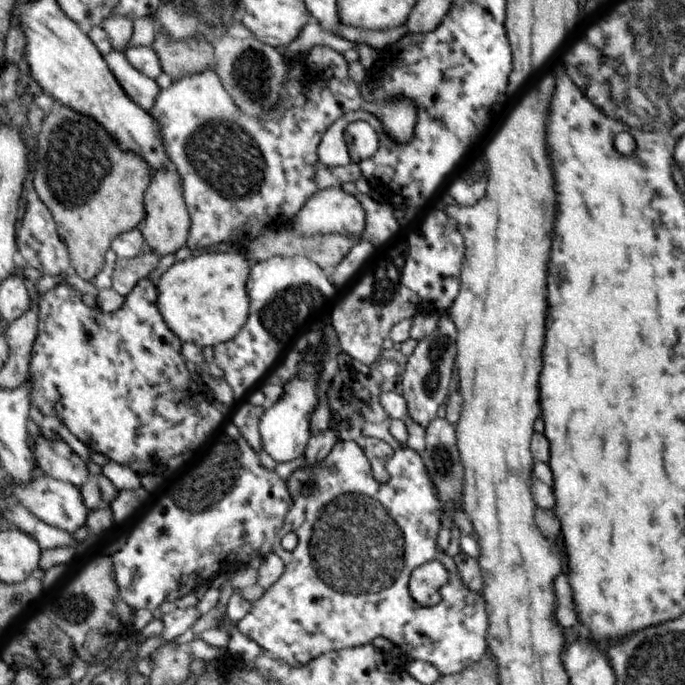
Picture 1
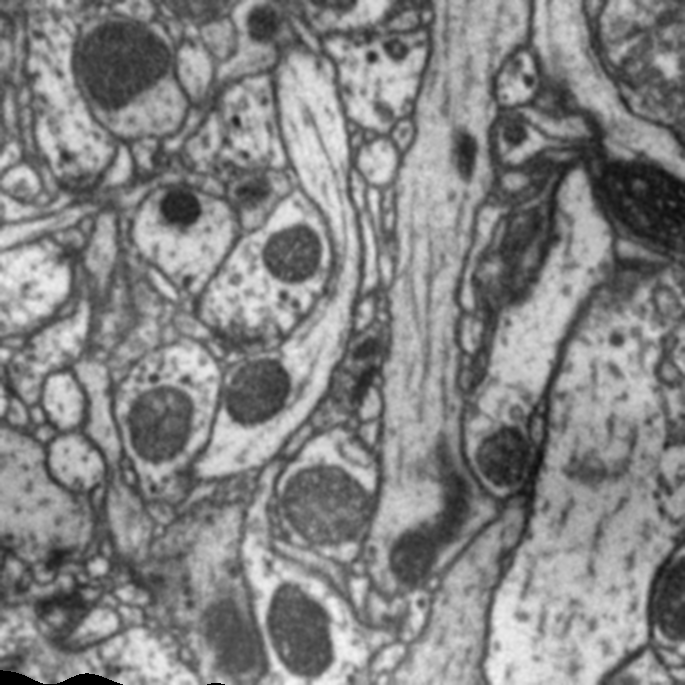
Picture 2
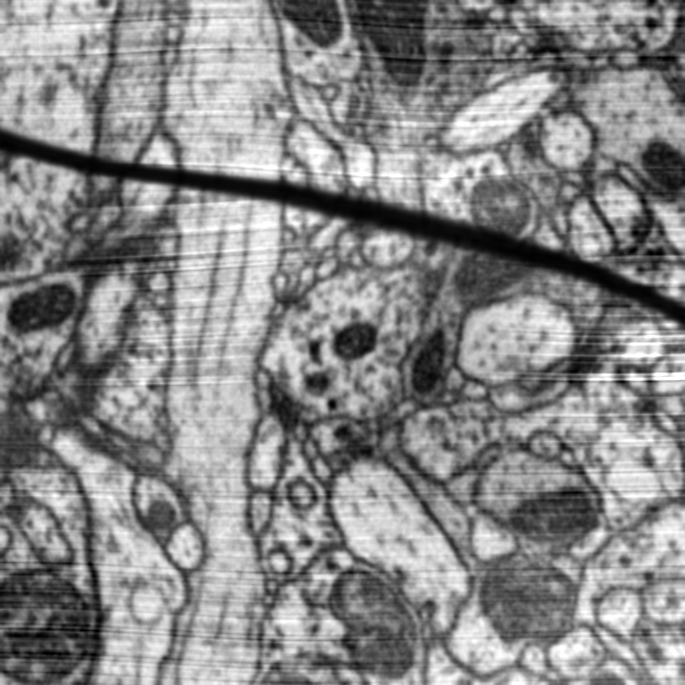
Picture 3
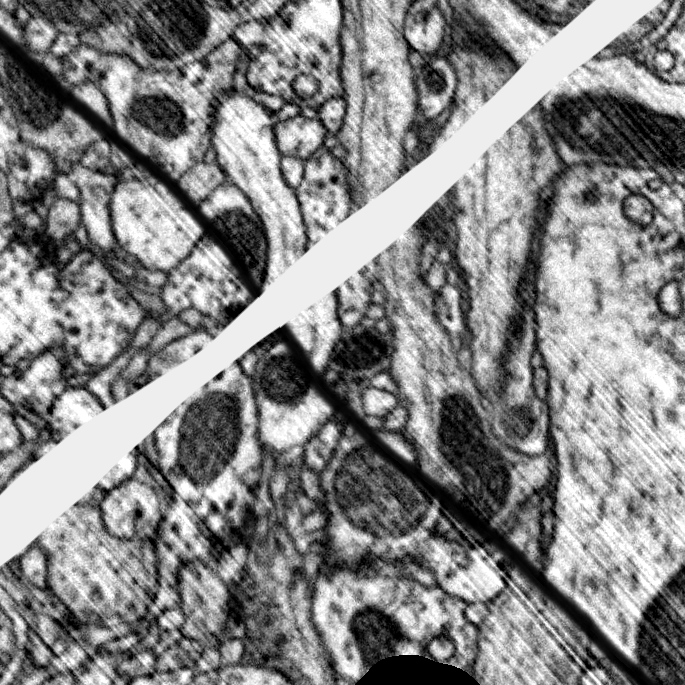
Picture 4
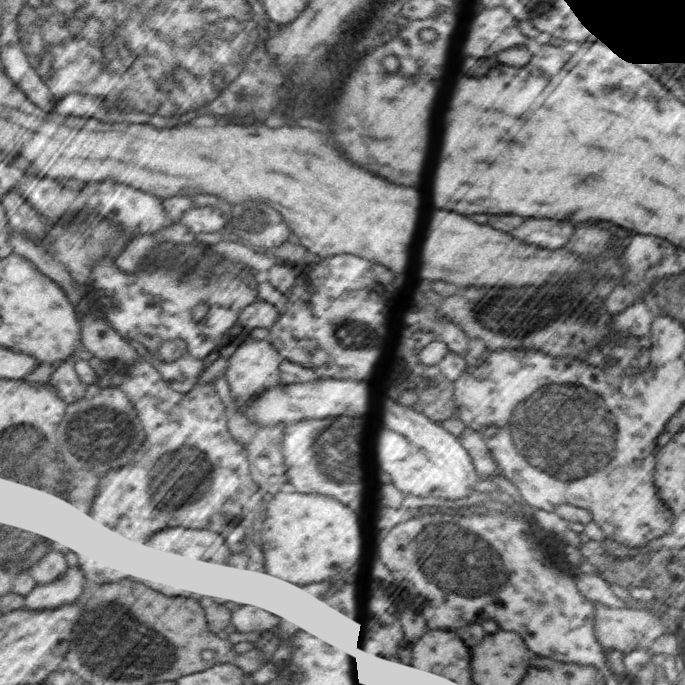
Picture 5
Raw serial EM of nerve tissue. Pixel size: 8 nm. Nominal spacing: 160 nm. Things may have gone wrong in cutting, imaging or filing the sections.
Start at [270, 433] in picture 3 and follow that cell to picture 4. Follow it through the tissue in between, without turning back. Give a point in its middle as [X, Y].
[298, 136]

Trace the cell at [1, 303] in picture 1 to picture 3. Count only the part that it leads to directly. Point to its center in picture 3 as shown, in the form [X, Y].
[673, 375]

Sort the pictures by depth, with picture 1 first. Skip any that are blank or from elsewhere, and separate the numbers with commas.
1, 5, 4, 2, 3

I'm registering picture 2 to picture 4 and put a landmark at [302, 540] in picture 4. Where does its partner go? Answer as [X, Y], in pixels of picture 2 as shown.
[236, 536]

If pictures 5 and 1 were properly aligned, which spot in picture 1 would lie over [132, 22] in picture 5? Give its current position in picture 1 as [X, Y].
[646, 2]

